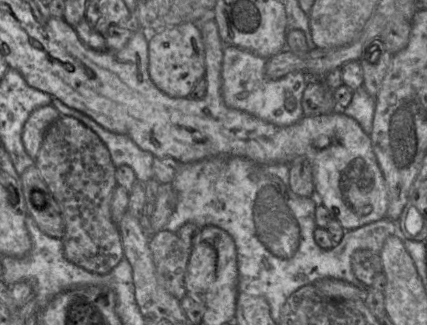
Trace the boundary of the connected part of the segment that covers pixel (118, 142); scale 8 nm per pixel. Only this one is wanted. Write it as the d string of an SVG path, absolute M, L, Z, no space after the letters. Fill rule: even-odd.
M52 97L52 105L60 115L73 117L91 129L108 149L115 168L130 166L140 183L154 178L152 166L155 157L140 149L127 135L107 131L87 115L68 107L56 97Z

